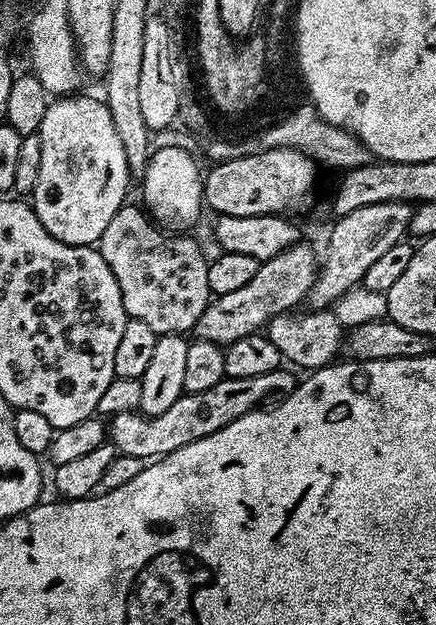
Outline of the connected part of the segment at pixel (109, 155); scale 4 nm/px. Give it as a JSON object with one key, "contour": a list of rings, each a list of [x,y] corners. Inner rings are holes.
{"contour":[[[61,95],[50,100],[47,115],[41,124],[41,158],[39,159],[39,179],[31,194],[31,204],[37,212],[39,223],[47,227],[55,239],[68,245],[93,245],[100,242],[111,215],[126,204],[125,192],[129,189],[131,174],[127,167],[127,155],[123,155],[123,142],[111,123],[111,111],[104,100],[82,95]]]}

